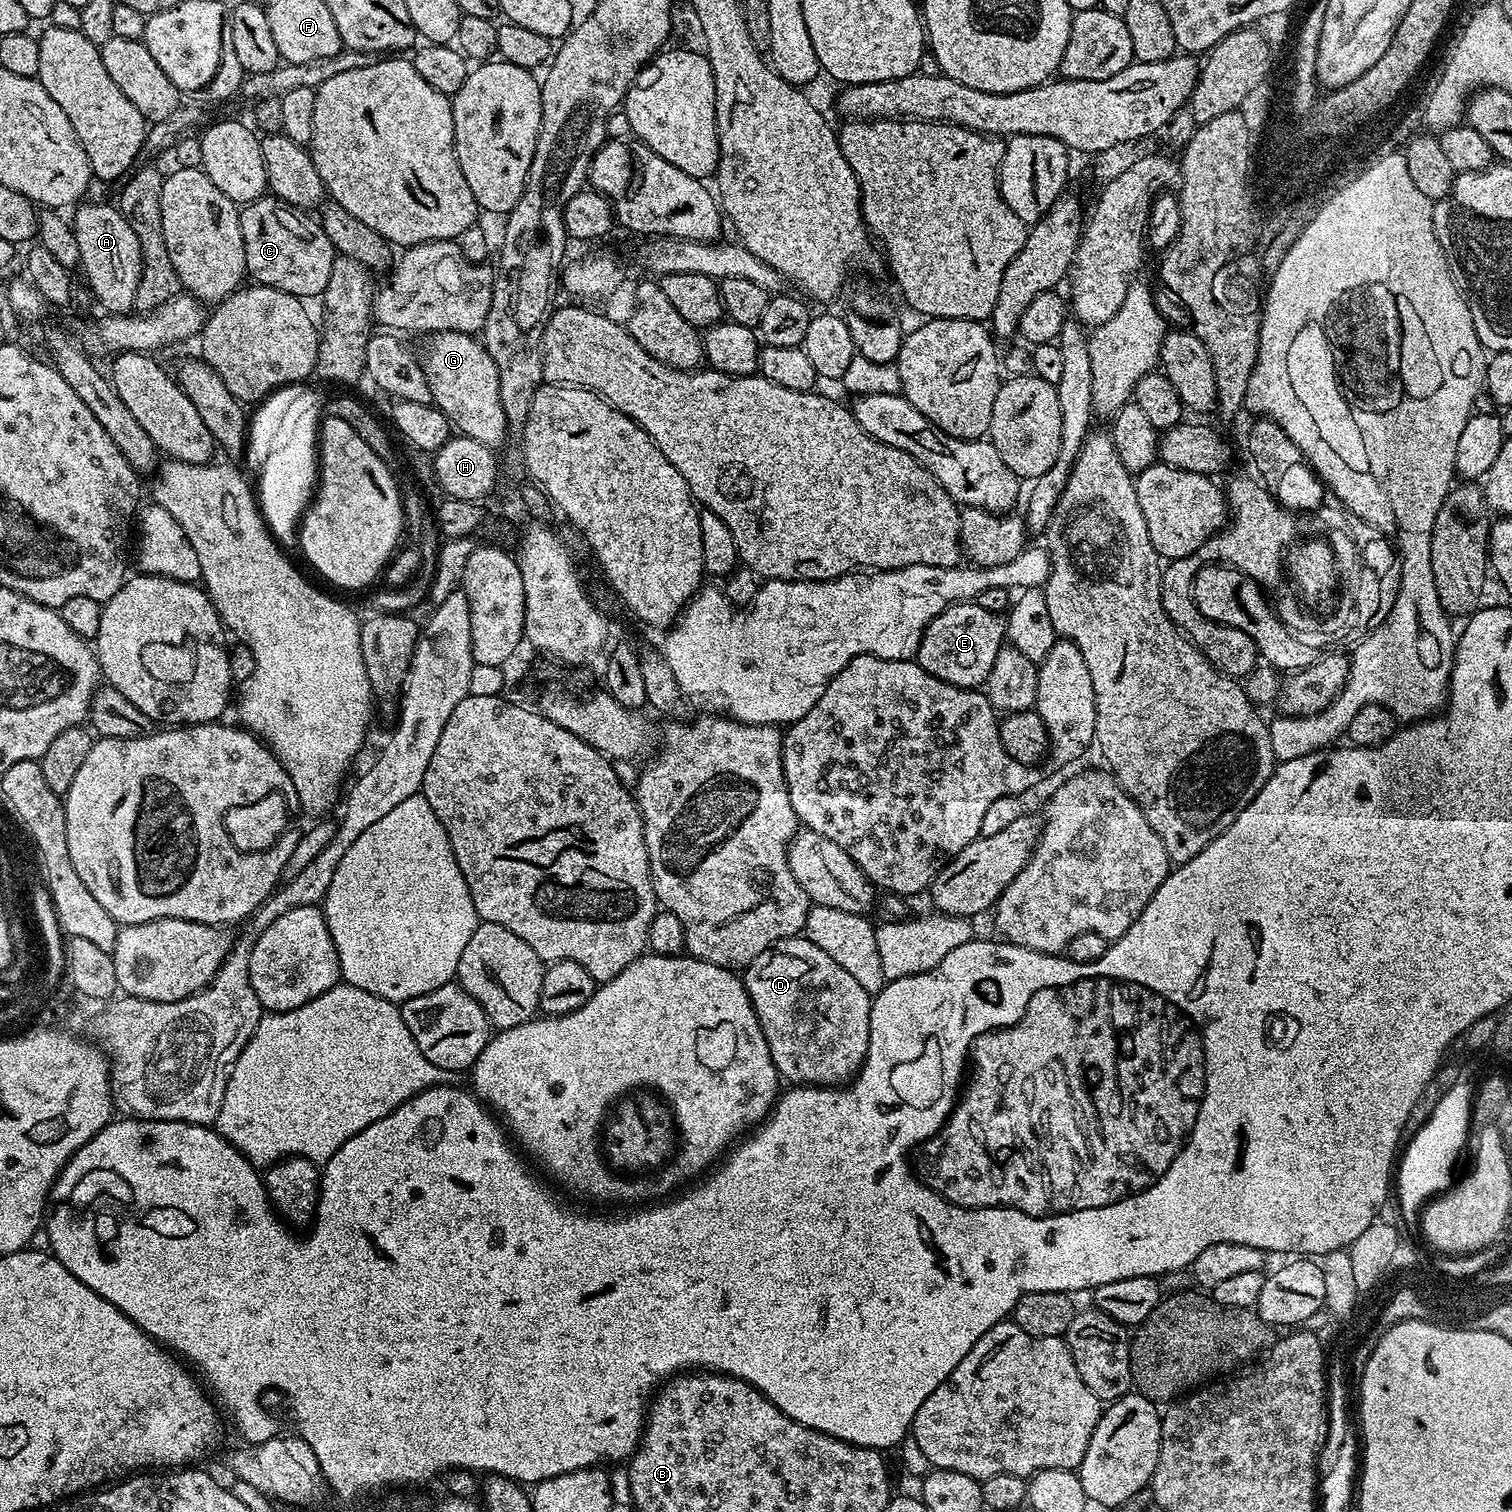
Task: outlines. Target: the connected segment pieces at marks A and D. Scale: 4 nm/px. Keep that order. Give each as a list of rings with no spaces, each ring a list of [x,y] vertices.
[[[81,203],[75,209],[76,217],[70,220],[81,255],[79,267],[84,268],[88,288],[105,313],[113,316],[131,313],[136,308],[138,282],[142,278],[142,250],[138,250],[138,237],[130,230],[130,222],[126,222],[119,207],[88,203]]]
[[[804,934],[791,936],[758,954],[758,958],[747,965],[742,979],[758,1014],[760,1029],[768,1043],[776,1071],[785,1081],[803,1082],[808,1086],[840,1086],[859,1073],[868,1057],[872,996],[829,954],[820,950]]]

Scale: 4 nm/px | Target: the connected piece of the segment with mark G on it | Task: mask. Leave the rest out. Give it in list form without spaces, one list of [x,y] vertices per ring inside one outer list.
[[[438,332],[431,337],[422,355],[432,404],[448,417],[453,429],[493,450],[508,436],[506,410],[502,410],[502,390],[498,386],[498,366],[475,335],[467,332]]]

